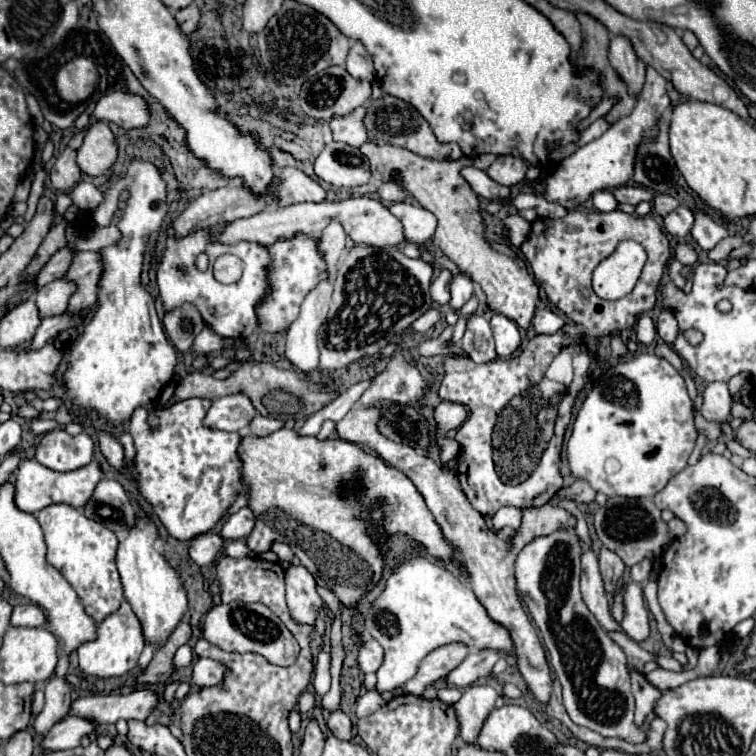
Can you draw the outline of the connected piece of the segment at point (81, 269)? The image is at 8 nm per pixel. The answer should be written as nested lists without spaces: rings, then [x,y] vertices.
[[[78,252],[66,274],[68,280],[78,284],[78,290],[68,302],[68,312],[78,312],[82,308],[92,308],[98,300],[98,280],[102,278],[102,256],[100,252]]]

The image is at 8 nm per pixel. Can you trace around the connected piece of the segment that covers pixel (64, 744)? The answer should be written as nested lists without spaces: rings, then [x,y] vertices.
[[[66,716],[58,724],[52,726],[52,730],[42,738],[44,750],[68,750],[80,746],[80,738],[94,732],[96,724],[90,724],[90,720],[82,720],[82,716]]]

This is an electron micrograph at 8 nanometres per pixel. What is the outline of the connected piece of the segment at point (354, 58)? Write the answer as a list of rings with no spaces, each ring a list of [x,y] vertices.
[[[360,40],[350,42],[350,54],[348,54],[348,60],[346,60],[346,70],[354,78],[360,78],[360,80],[372,82],[376,78],[372,56],[366,52],[366,48]]]

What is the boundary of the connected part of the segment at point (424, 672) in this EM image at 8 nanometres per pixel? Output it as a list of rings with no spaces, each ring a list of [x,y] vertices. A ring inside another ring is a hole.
[[[446,644],[430,652],[422,662],[414,678],[404,686],[406,694],[420,696],[426,686],[442,680],[450,670],[454,670],[468,656],[468,648],[464,644]],[[408,688],[408,690],[406,690]]]

